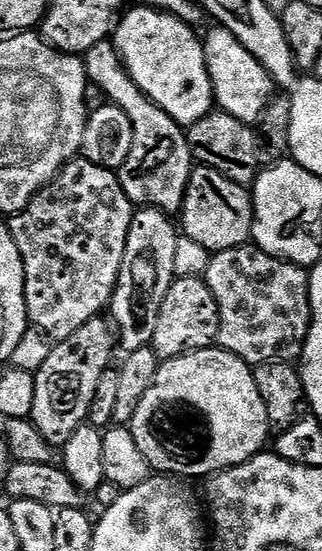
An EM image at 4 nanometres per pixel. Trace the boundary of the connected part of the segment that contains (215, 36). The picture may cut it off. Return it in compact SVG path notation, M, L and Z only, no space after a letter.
M212 25L208 36L206 34L203 36L202 42L215 106L223 114L238 117L238 121L249 125L259 124L261 115L274 95L274 84L270 73L266 73L263 65L225 27Z

